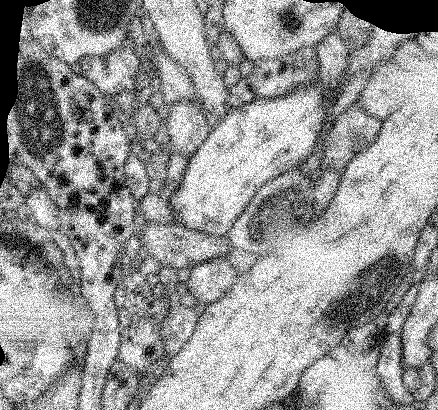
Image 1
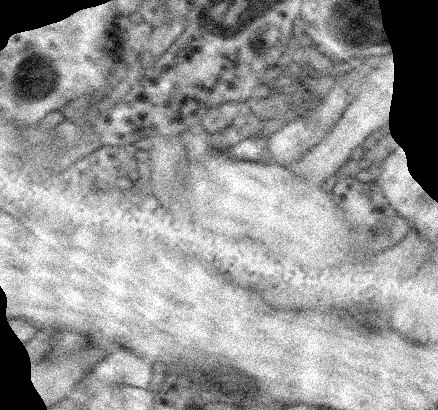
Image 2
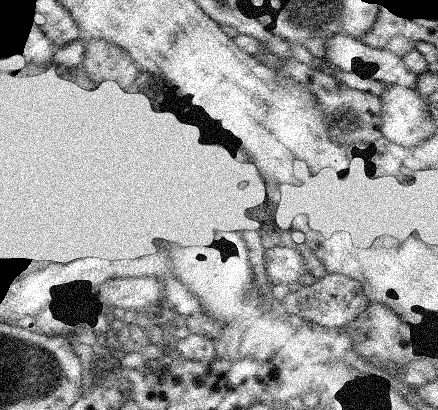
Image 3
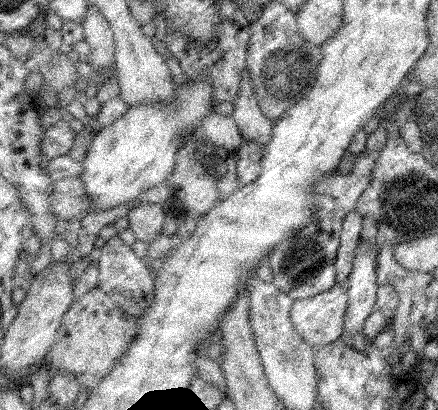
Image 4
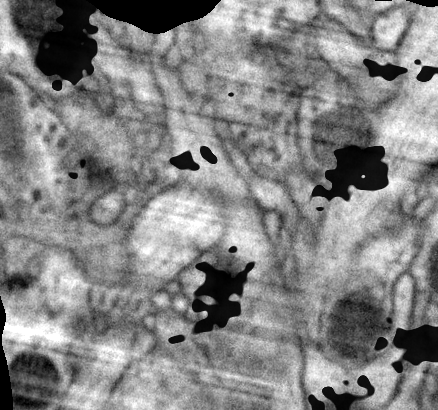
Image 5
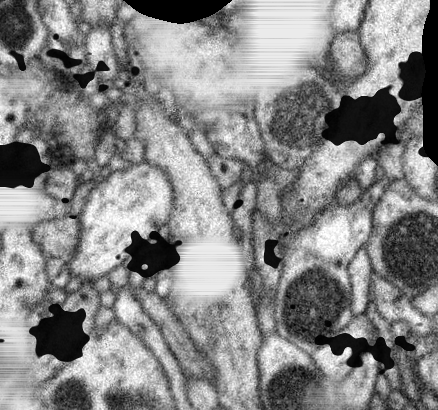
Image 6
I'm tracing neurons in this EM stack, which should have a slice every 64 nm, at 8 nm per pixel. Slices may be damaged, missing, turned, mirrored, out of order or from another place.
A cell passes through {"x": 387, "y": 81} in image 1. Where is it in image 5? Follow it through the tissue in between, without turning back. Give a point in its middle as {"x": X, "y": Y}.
{"x": 379, "y": 82}

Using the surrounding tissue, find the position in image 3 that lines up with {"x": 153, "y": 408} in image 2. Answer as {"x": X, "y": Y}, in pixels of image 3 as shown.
{"x": 385, "y": 114}

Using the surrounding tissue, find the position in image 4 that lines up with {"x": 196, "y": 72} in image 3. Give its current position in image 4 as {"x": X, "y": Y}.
{"x": 323, "y": 104}

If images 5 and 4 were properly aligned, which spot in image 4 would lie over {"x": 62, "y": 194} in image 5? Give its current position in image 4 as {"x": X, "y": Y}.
{"x": 10, "y": 127}

